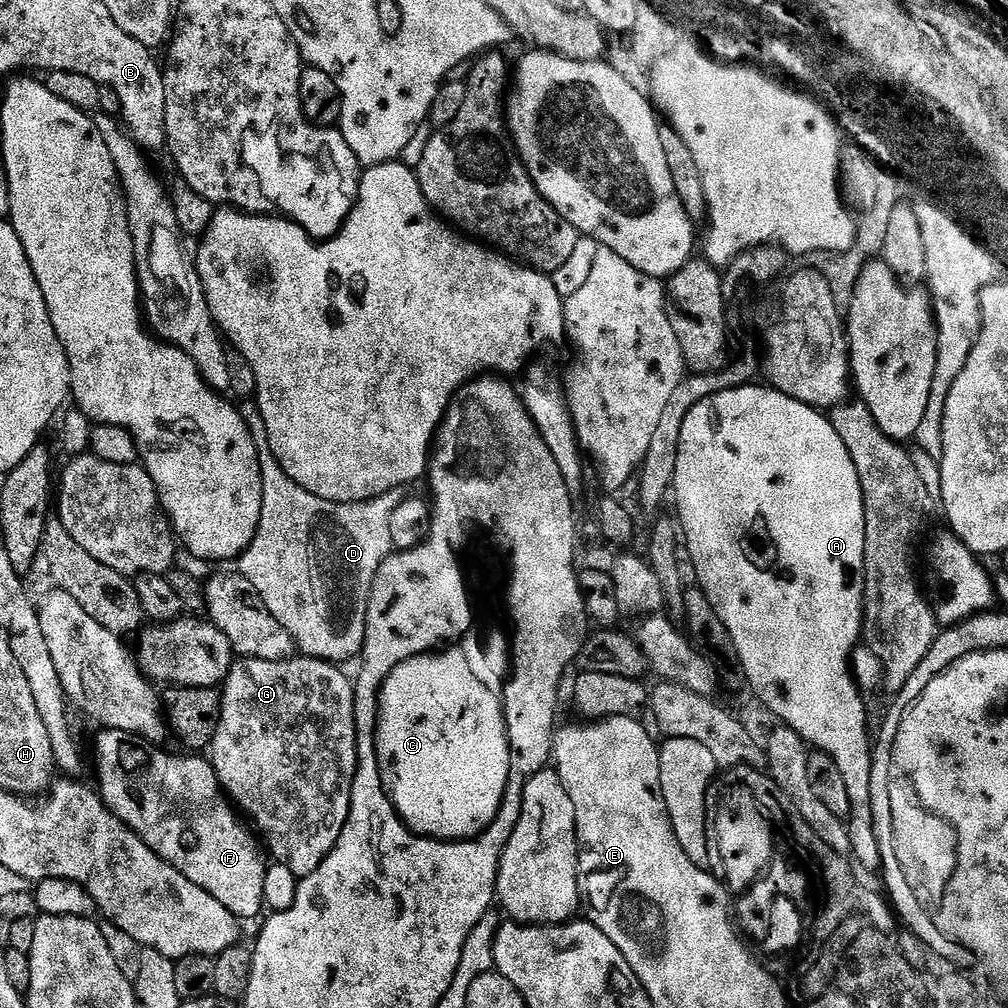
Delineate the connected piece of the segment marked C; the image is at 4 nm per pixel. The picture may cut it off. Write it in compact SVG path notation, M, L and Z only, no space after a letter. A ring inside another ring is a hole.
M456 656L412 660L412 664L404 664L388 680L388 688L384 688L384 716L380 716L380 768L384 768L384 786L396 796L394 802L424 832L436 832L436 836L472 836L476 828L484 828L492 820L500 788L506 788L504 768L508 768L508 752L504 752L504 724L500 724L496 700L468 672L468 664L456 664Z

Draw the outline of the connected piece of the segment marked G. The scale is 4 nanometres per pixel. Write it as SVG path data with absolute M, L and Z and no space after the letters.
M303 654L297 655L295 658L278 661L240 658L233 663L232 669L230 669L228 672L228 676L224 679L222 685L222 695L220 698L220 721L218 722L216 733L214 734L214 738L212 739L210 745L210 753L212 752L212 756L210 755L211 766L215 770L216 776L220 780L221 789L223 789L223 791L226 793L227 799L231 801L231 803L235 805L235 807L239 809L239 811L243 813L243 815L247 817L249 821L251 821L254 828L254 823L256 823L257 829L255 828L255 831L259 833L262 840L262 835L264 835L265 841L263 840L263 843L266 845L266 848L266 843L268 843L268 848L270 851L272 851L273 858L276 859L286 871L293 872L293 874L296 875L296 878L303 878L309 876L310 874L314 874L314 870L318 870L318 866L322 866L322 862L326 858L326 854L330 854L330 850L334 850L334 846L338 842L338 834L342 834L342 826L346 826L346 818L350 814L350 802L352 801L354 778L357 776L356 767L358 766L358 746L356 745L356 689L353 681L350 679L350 676L347 676L347 674L344 672L339 672L339 670L341 669L337 667L335 663L328 663L324 660L313 660L311 656L305 656Z

